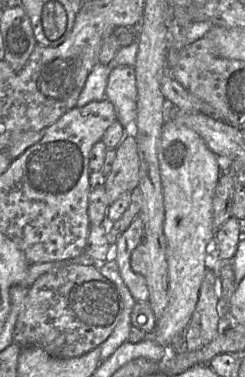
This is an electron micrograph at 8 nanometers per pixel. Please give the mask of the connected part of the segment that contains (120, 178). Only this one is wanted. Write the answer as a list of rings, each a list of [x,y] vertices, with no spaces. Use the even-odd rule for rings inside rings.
[[[134,136],[125,137],[116,148],[116,157],[105,178],[104,189],[109,206],[123,193],[132,192],[139,185],[139,155]]]

